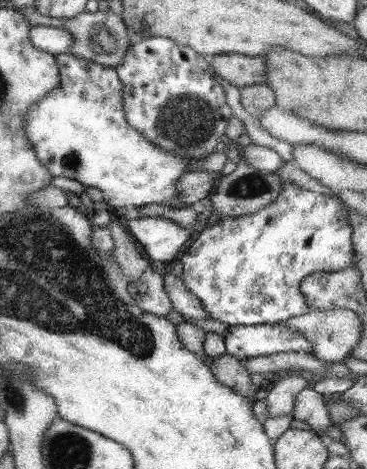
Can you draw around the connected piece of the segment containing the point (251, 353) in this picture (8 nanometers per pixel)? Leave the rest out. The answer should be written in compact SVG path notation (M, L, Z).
M277 324L229 326L223 335L225 354L249 359L283 352L311 352L311 346L290 327Z

